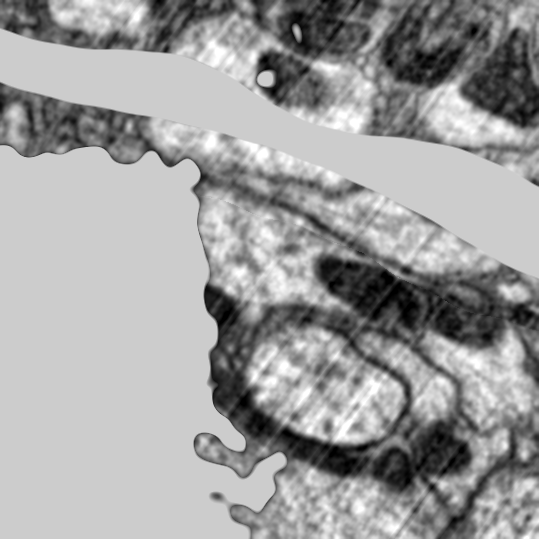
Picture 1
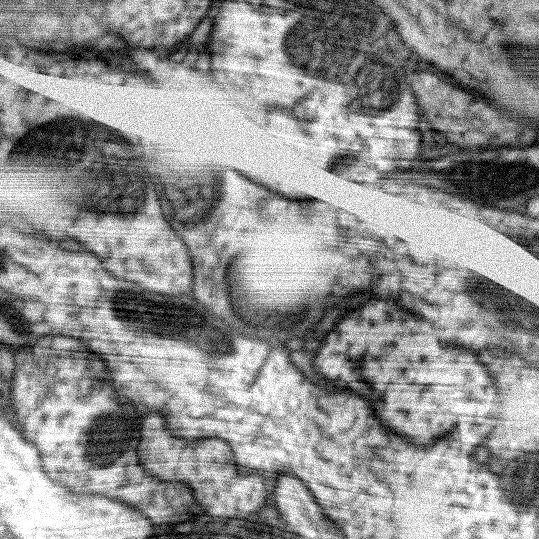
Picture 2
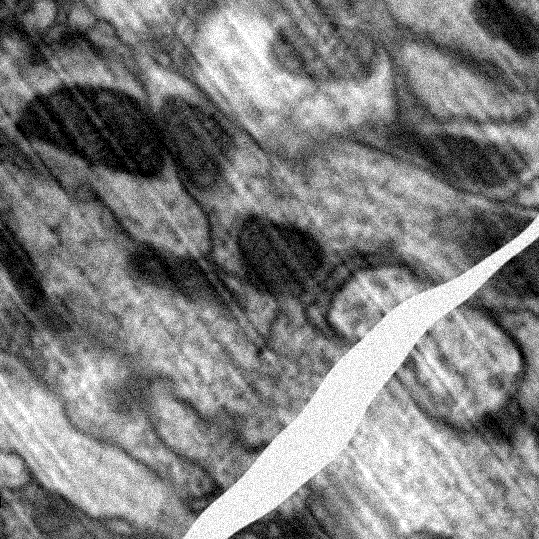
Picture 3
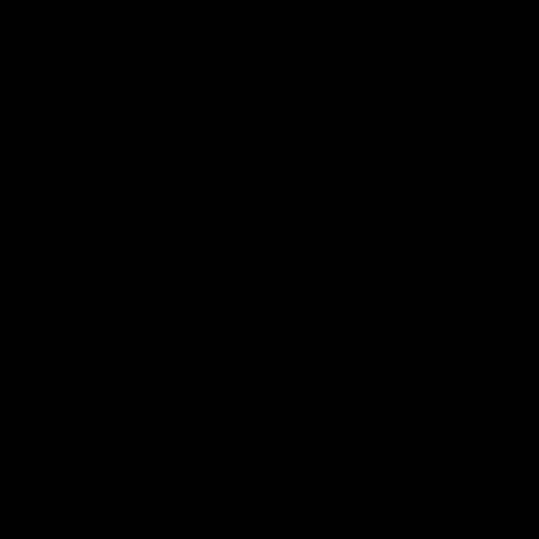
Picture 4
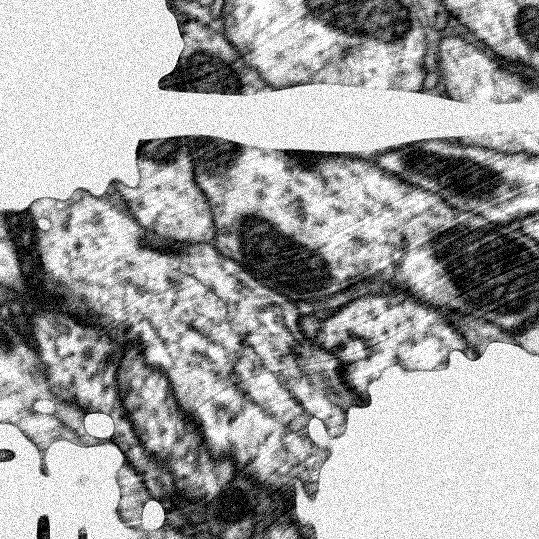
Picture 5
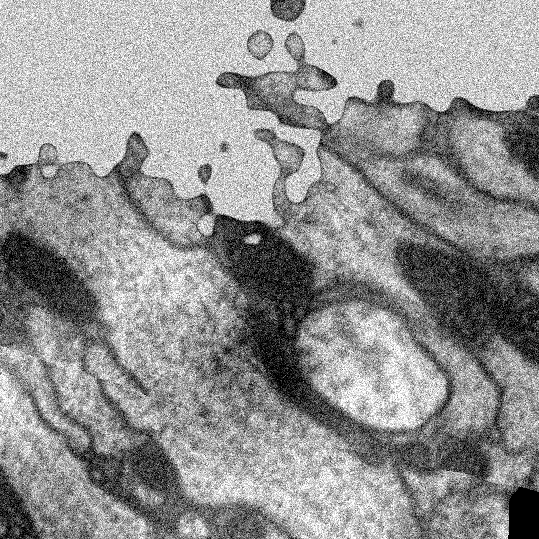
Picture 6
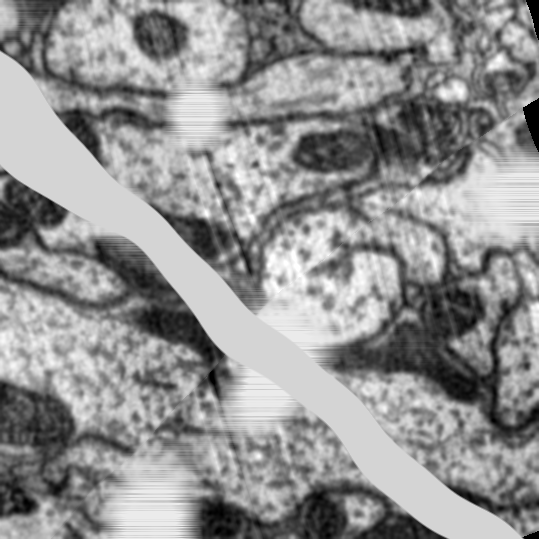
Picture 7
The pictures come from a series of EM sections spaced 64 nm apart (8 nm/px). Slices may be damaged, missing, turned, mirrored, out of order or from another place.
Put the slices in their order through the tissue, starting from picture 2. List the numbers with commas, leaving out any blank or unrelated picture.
2, 3, 5, 6, 1, 7

